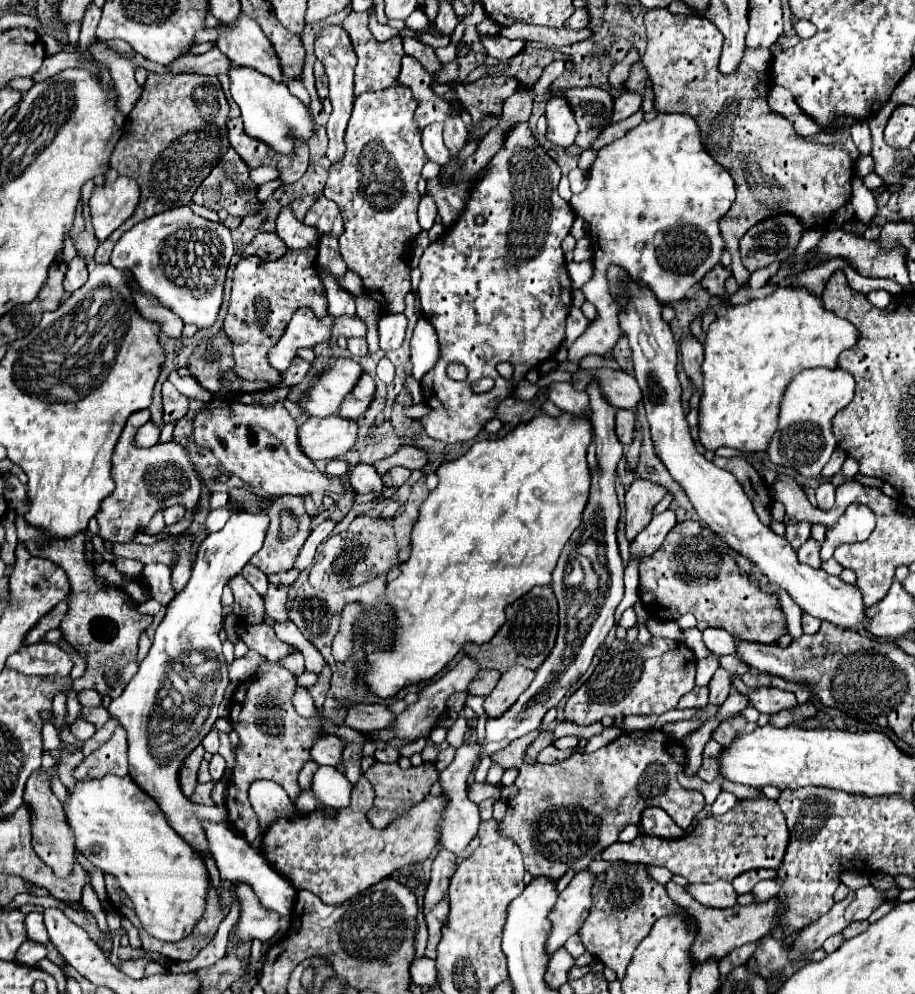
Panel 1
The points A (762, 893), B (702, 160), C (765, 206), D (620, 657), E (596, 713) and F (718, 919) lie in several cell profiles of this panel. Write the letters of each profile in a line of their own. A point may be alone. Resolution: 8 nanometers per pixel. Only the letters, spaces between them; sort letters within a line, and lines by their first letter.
A
B
C
D E
F

